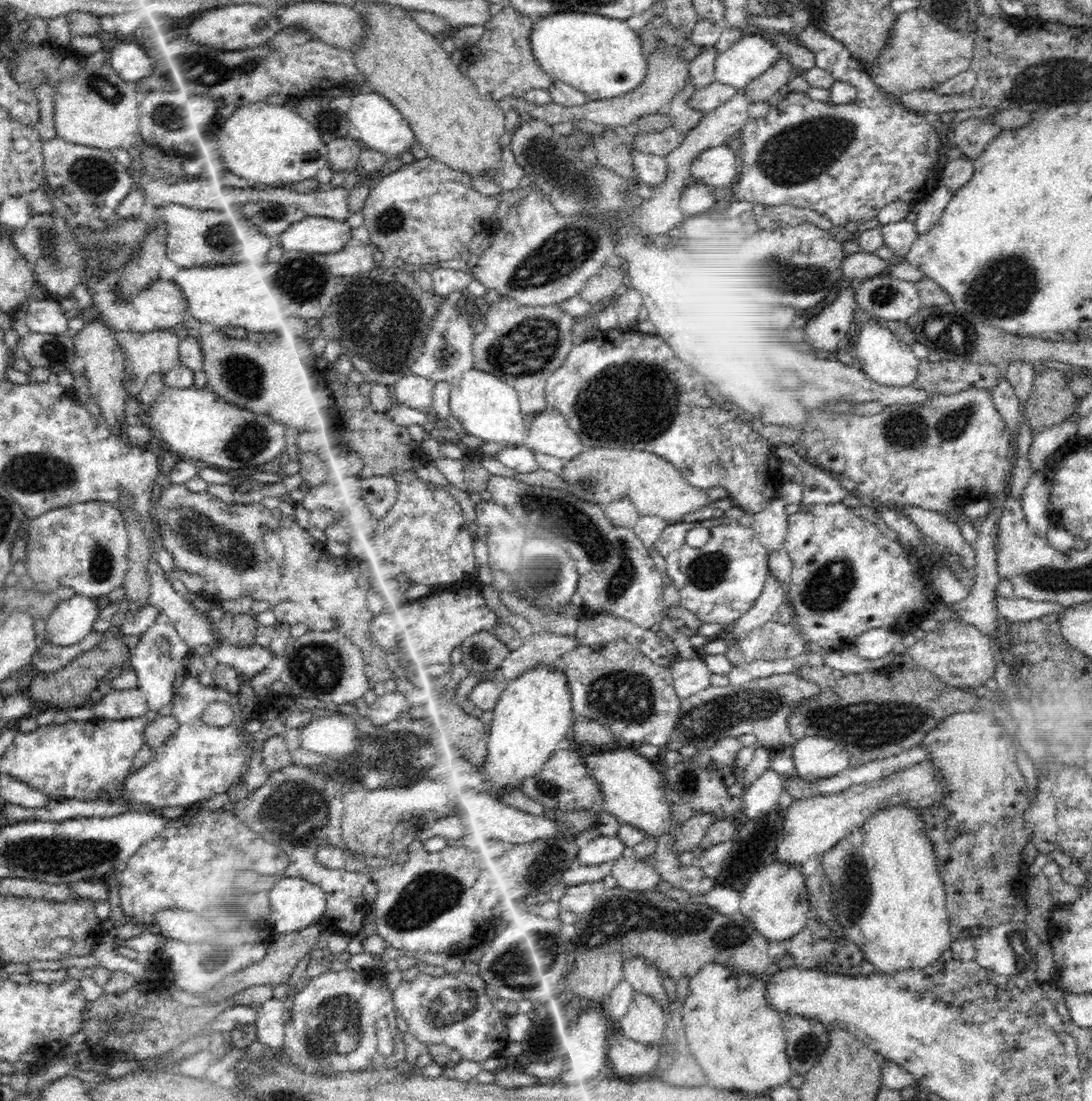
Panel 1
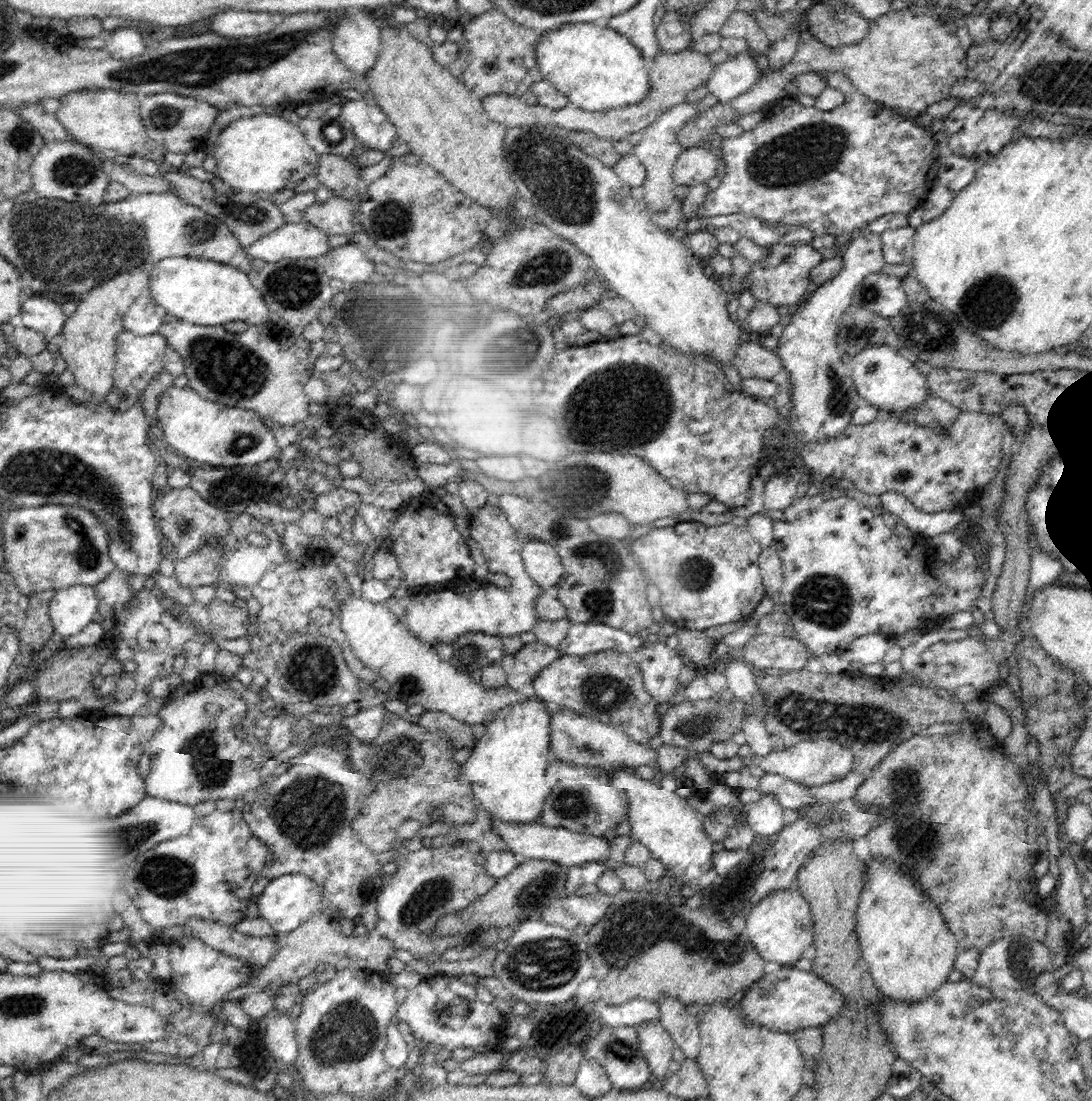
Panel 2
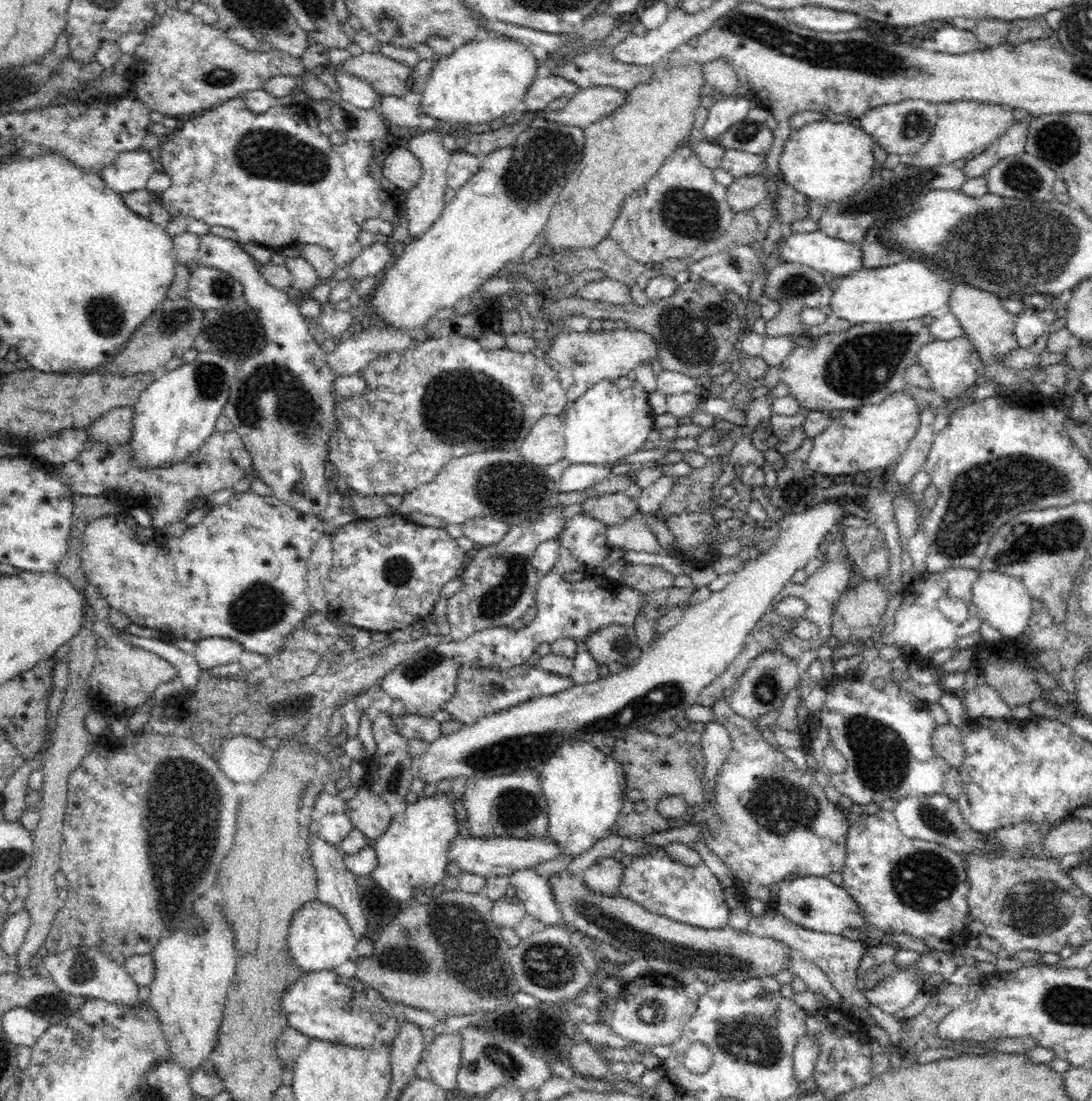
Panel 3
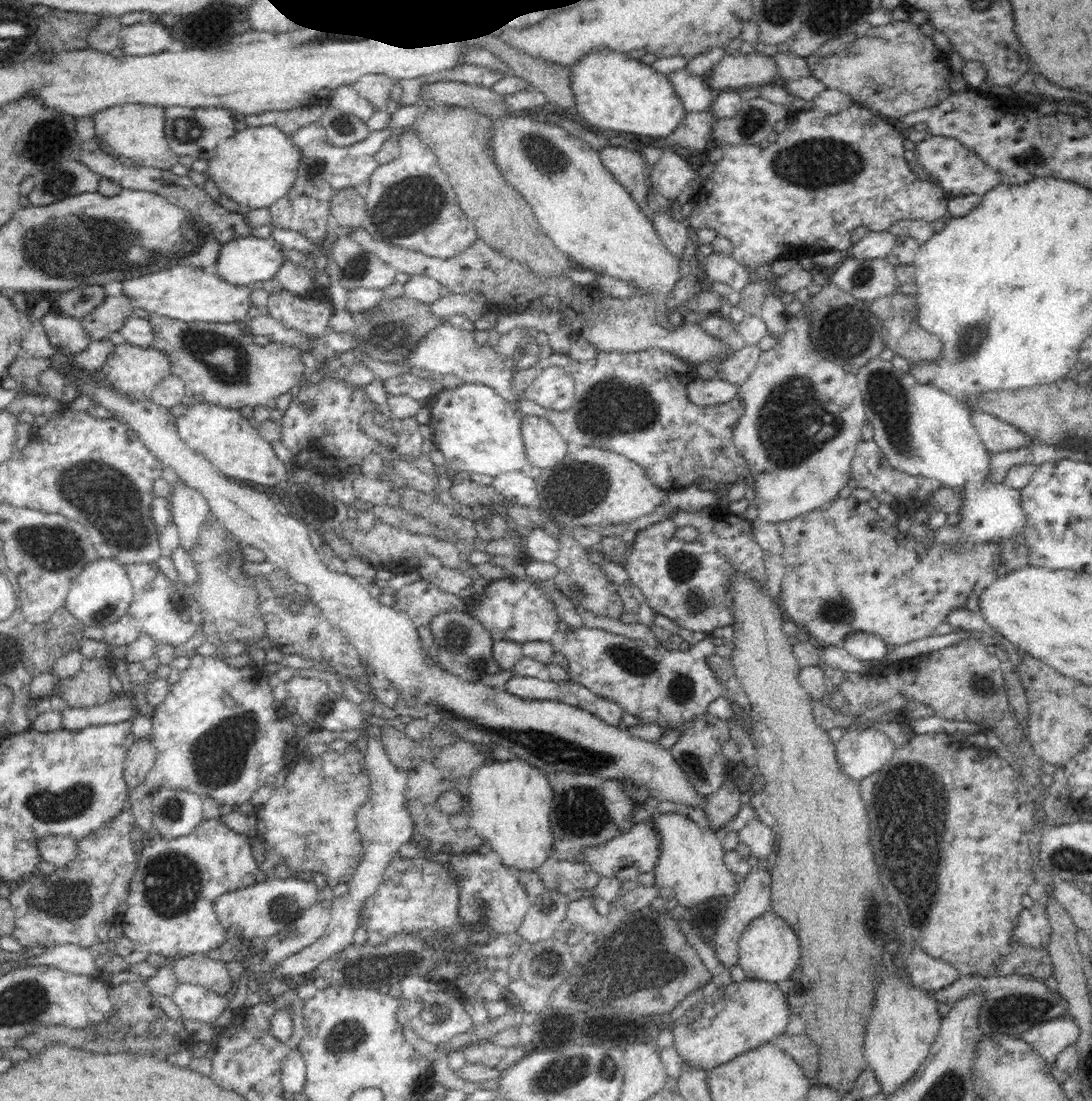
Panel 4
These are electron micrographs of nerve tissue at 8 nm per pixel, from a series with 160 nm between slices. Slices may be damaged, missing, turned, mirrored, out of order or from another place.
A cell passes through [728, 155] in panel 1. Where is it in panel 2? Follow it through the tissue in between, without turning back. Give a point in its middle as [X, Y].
[697, 165]

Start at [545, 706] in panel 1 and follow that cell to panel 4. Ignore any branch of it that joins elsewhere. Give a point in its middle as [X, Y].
[510, 803]

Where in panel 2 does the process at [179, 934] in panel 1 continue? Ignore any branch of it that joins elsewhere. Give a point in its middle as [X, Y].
[257, 951]

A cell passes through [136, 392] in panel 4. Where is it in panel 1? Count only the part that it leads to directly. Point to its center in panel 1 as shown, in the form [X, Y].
[154, 353]

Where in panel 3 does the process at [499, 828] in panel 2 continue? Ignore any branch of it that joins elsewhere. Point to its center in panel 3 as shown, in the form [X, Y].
[500, 856]

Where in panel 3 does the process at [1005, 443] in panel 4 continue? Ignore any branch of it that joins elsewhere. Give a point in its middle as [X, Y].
[114, 427]

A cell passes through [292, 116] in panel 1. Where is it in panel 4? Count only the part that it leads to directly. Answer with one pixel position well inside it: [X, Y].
[256, 168]

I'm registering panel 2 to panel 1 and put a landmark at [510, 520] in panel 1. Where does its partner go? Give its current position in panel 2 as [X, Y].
[505, 524]

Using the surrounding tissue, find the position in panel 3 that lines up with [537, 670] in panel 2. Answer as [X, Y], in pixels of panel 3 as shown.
[547, 671]

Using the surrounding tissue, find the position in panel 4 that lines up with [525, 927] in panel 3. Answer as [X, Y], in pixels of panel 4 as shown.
[566, 927]

